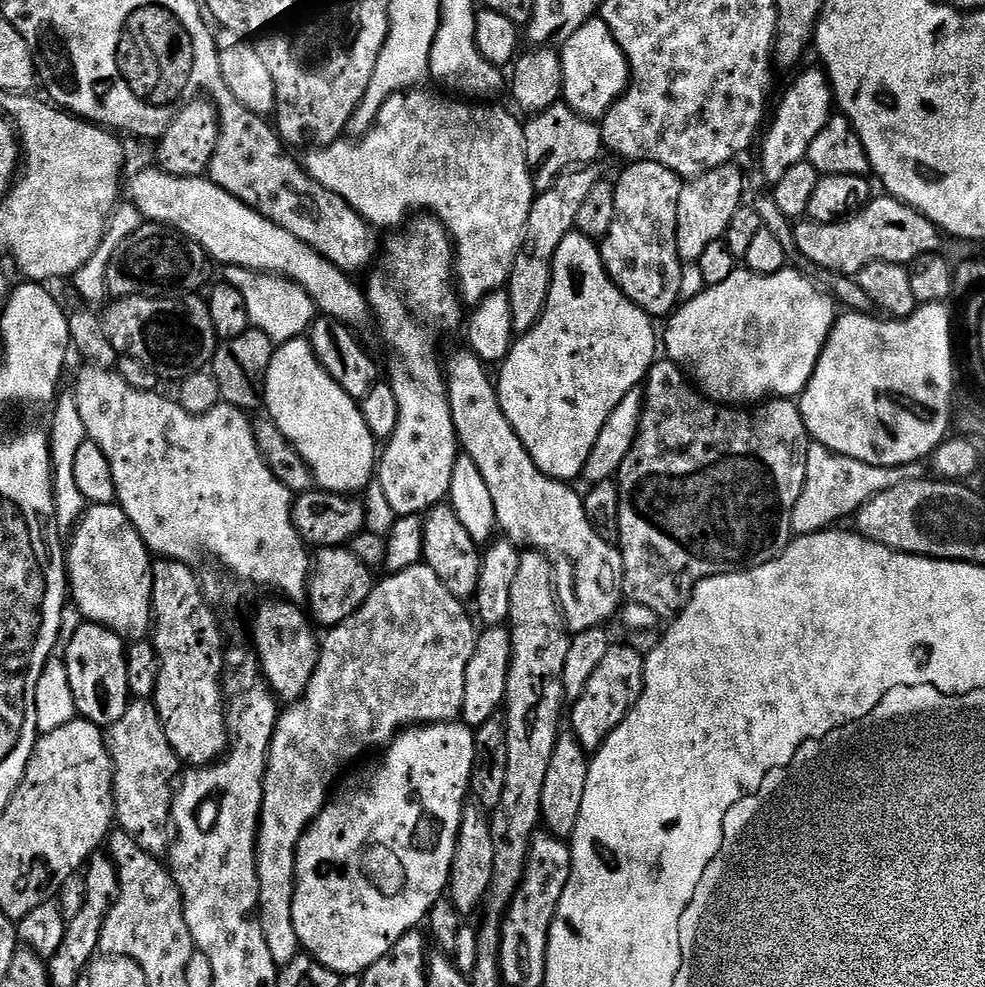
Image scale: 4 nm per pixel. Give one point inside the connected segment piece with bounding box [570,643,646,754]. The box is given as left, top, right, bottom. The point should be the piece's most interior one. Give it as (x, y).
(614, 688)

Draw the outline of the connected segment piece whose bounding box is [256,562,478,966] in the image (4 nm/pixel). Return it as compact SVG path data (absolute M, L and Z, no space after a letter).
M421 562L410 566L406 570L401 572L394 572L385 575L385 580L381 582L373 583L372 593L370 598L366 598L366 602L359 608L354 615L350 618L346 618L346 622L336 625L334 628L327 629L326 635L323 637L322 643L320 645L320 657L318 658L318 666L314 670L314 678L310 678L310 686L306 690L306 694L300 700L296 701L295 704L289 704L279 713L276 729L272 735L272 741L270 742L270 750L268 751L268 765L266 766L266 774L264 775L264 794L262 796L262 814L260 815L260 833L256 839L256 865L258 866L258 902L260 907L258 909L258 919L260 925L262 926L262 938L266 938L266 946L270 950L270 958L274 958L274 962L277 966L283 966L294 962L294 958L301 955L302 949L300 946L300 939L298 938L298 930L294 930L294 890L296 889L296 847L298 842L304 836L304 832L309 826L312 825L312 821L316 819L316 815L323 810L325 804L329 803L330 796L329 793L333 791L334 785L341 779L340 771L343 770L347 764L352 764L356 759L359 758L363 752L368 752L371 748L383 749L385 746L392 743L396 739L398 733L409 727L409 726L419 726L421 724L447 724L449 722L455 721L459 717L460 711L462 710L462 694L466 694L466 666L470 662L470 654L474 654L474 646L476 645L476 638L478 635L477 625L474 623L473 617L470 615L468 617L468 612L465 605L458 598L454 598L454 594L450 594L450 590L446 590L446 586L442 586L442 582L438 582L438 574L434 574L434 570L430 570L427 564Z

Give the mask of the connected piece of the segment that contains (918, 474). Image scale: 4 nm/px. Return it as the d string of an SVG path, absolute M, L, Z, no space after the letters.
M809 443L806 458L806 482L802 486L802 494L798 494L798 502L794 502L793 537L827 532L833 526L839 525L836 524L839 520L844 520L847 516L848 519L855 517L861 506L869 504L878 494L886 490L894 490L894 486L902 486L902 482L923 480L929 472L929 465L919 460L889 468L874 466L838 454L821 444Z

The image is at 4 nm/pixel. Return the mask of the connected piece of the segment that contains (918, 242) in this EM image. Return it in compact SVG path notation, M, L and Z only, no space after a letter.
M877 195L856 216L837 224L800 222L795 225L796 251L817 269L841 276L855 276L868 264L911 265L922 254L930 254L941 246L942 233L918 210L894 196Z

